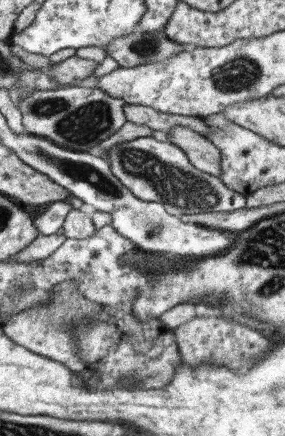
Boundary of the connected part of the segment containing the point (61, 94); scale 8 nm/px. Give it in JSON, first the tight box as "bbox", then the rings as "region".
{"bbox":[17,85,125,152],"region":[[[78,85],[53,90],[34,90],[17,103],[26,133],[50,140],[72,152],[88,152],[103,139],[117,132],[125,122],[123,102],[98,88]]]}

